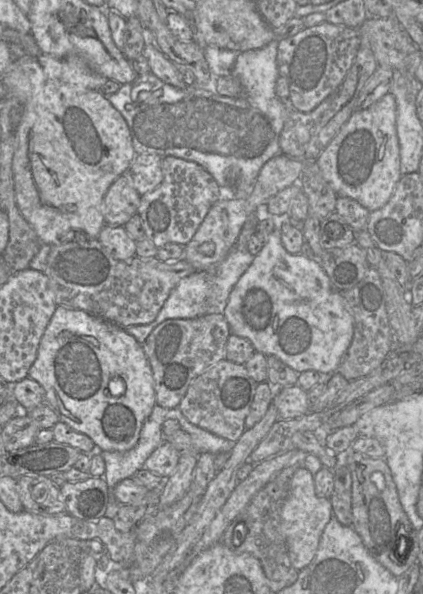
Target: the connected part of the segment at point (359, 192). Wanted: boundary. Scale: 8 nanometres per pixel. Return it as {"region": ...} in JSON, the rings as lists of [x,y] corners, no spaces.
{"region":[[[388,92],[368,108],[354,111],[316,163],[337,196],[354,199],[370,212],[383,207],[402,176],[394,95]]]}

